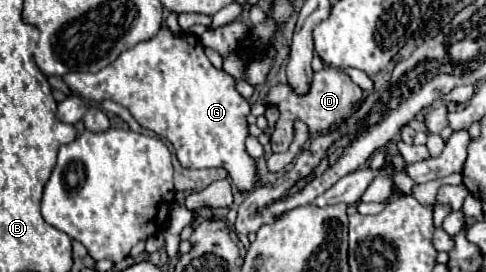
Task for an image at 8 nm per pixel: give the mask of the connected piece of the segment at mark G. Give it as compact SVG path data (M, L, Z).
M163 25L153 39L123 51L105 69L97 73L67 73L63 81L85 99L95 103L113 99L127 107L141 127L171 141L185 169L225 167L239 191L253 189L255 159L245 151L249 101L237 93L229 73L211 65L197 35L175 35Z

